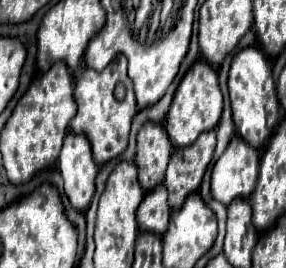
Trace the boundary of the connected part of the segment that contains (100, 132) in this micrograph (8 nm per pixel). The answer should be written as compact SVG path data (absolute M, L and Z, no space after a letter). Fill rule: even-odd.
M118 54L102 72L94 72L94 70L86 68L76 78L74 98L78 104L78 112L70 120L70 130L74 134L80 134L80 132L88 134L88 138L92 142L94 160L98 164L104 164L104 162L120 156L128 146L128 132L130 132L132 116L138 112L134 90L132 90L132 80L126 74L126 56ZM118 84L124 84L124 88L126 88L126 94L122 100L118 100L114 96L114 90Z

